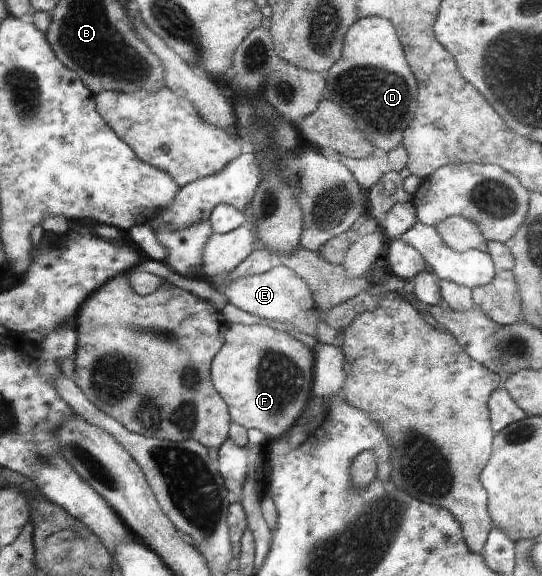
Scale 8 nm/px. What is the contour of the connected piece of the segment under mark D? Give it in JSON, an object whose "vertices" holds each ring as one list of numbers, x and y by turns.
{"vertices":[[377,16,357,20,355,26,351,26,347,30,347,38,345,38,342,46,341,58,324,75,326,88,329,89,325,98,342,105,342,108,357,121,358,127,371,139,375,148,389,152,389,150,399,146,401,138,405,138,405,136,401,136,401,134,405,134,403,130,409,128,409,124,415,116,417,82,415,82,415,76,411,74,407,62,405,62,401,44,395,36,395,28,391,26,389,20,377,18]]}

